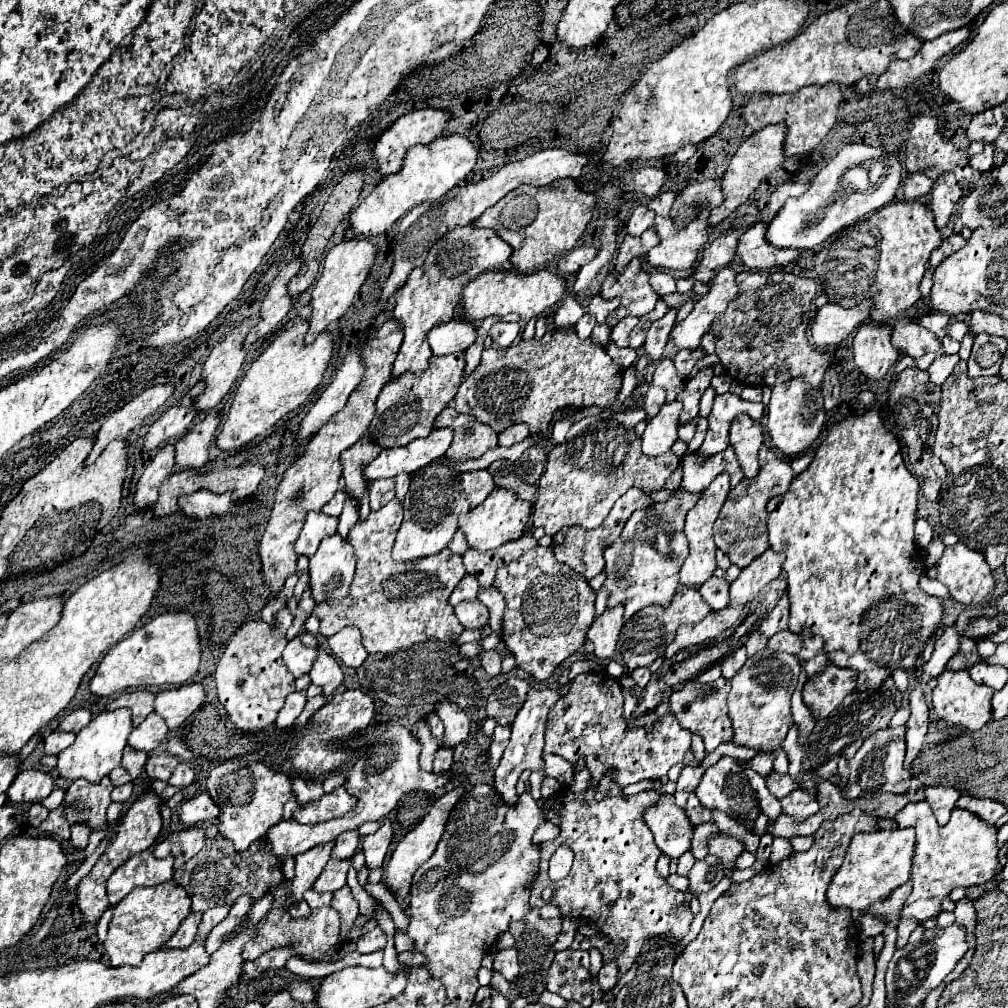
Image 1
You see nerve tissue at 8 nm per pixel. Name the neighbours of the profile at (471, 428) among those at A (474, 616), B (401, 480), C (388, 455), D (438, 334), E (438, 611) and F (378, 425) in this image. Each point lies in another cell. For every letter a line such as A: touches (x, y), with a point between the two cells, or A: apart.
A: apart
B: apart
C: touches (450, 441)
D: apart
E: apart
F: touches (444, 409)

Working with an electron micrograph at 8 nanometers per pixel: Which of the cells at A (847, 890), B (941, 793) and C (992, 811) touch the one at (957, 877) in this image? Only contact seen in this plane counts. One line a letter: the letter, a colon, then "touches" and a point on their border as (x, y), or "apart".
A: touches (914, 846)
B: touches (936, 817)
C: touches (975, 814)

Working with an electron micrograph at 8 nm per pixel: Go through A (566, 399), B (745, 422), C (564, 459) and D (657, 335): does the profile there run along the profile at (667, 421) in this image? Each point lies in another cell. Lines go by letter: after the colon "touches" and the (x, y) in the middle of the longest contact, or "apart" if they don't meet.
A: apart
B: apart
C: touches (650, 455)
D: apart

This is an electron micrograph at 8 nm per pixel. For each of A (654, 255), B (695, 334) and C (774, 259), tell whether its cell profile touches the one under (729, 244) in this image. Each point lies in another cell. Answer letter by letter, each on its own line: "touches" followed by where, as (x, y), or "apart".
A: touches (703, 249)
B: touches (717, 272)
C: touches (737, 242)

